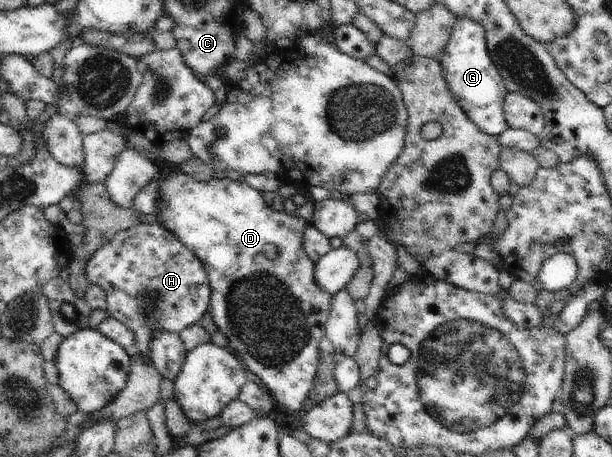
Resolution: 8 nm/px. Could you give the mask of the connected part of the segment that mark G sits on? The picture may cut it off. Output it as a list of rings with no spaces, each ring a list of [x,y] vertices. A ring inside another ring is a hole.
[[[460,17],[452,28],[450,39],[439,53],[443,78],[447,81],[452,97],[473,124],[484,133],[498,137],[508,129],[503,103],[507,87],[487,52],[486,34],[482,24]]]

